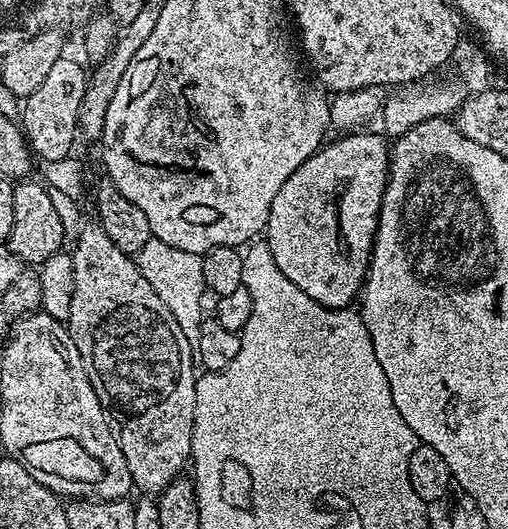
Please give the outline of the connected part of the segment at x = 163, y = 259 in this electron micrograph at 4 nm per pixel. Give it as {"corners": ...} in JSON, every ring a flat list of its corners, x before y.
{"corners":[[152,238,146,241,146,245,134,258,140,266,142,277,150,281,150,289,154,289,154,293,162,297,162,305,174,313,174,321,178,321,182,333,186,333,186,341,195,344,200,332,200,310,204,307,204,295,206,296,201,256,186,253,186,249,174,249,174,245,166,245,166,241]]}

